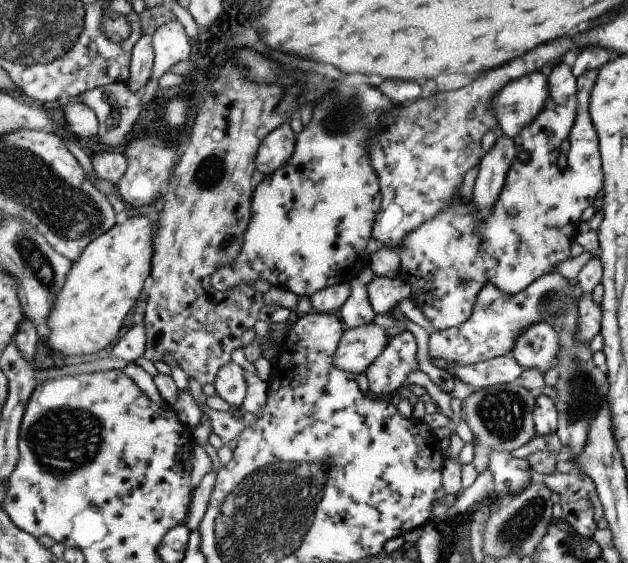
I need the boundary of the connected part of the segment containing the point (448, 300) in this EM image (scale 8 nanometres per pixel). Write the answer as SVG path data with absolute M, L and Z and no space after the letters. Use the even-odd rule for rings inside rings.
M559 62L557 66L547 72L551 96L546 107L534 122L521 130L520 136L514 138L517 156L513 159L501 196L493 206L491 216L485 221L478 221L473 202L463 203L462 196L459 196L457 202L451 204L445 212L439 212L439 216L421 224L414 232L409 232L406 240L403 240L403 246L398 250L401 257L399 276L411 284L411 300L415 298L417 306L435 331L459 327L466 323L474 314L478 294L486 284L494 284L507 296L515 296L527 290L539 277L547 273L556 273L555 267L561 262L574 258L573 240L581 224L581 212L585 208L592 212L591 206L595 204L599 192L605 188L601 141L590 112L591 94L599 71L589 70L577 78L572 66L563 62ZM565 140L569 142L569 149L566 151L567 165L561 180L559 156L561 144ZM563 194L567 194L567 210L561 208L557 212L557 204L565 204L565 198L561 198Z

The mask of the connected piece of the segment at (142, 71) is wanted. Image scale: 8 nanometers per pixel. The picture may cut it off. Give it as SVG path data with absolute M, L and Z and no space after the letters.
M143 35L132 51L131 78L126 83L131 92L141 92L153 78L156 54L153 48L153 37Z

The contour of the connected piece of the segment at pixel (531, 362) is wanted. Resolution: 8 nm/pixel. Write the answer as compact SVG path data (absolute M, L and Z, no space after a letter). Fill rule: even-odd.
M548 322L529 326L515 342L511 356L523 366L523 370L539 370L547 374L557 367L561 352L561 340L557 328Z

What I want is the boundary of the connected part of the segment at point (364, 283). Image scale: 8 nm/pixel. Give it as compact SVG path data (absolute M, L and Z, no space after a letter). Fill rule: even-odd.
M367 268L349 284L350 296L338 310L338 315L347 328L357 328L374 322L377 314L369 298L368 286L375 276L375 271Z

